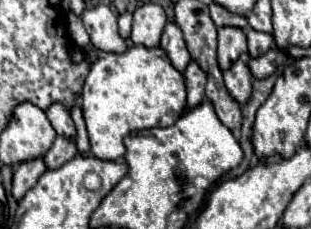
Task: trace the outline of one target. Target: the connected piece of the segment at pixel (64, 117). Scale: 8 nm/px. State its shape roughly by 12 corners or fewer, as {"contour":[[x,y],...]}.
{"contour":[[60,103],[46,111],[60,137],[76,141],[76,127]]}

